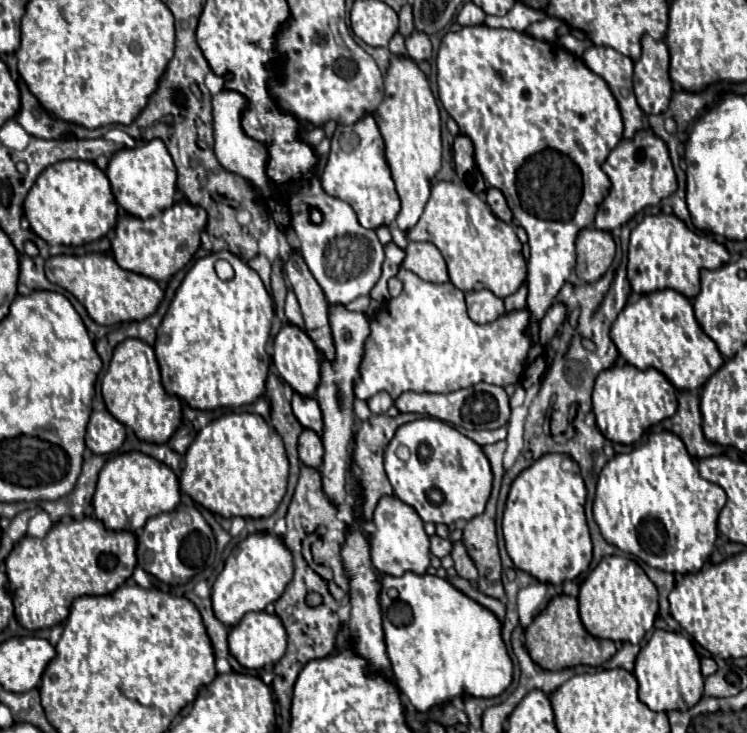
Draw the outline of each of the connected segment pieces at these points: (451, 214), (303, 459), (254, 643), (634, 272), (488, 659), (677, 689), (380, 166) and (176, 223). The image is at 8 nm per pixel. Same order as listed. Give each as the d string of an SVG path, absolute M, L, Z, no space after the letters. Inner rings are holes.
M440 181L432 185L430 199L408 239L428 241L438 247L446 259L450 281L464 293L474 289L490 289L498 297L512 295L526 279L526 261L516 229L498 221L490 207L468 187Z
M304 429L300 435L298 455L300 455L300 463L306 467L318 469L322 465L322 455L324 455L322 441L316 433L310 433L310 429Z
M266 611L246 613L238 625L230 627L228 645L230 645L230 653L238 659L240 665L244 665L246 669L260 669L266 663L276 663L284 655L284 651L286 651L286 629L284 629L278 615L270 615Z
M648 215L630 235L628 247L628 281L636 293L650 293L658 289L674 289L688 299L694 299L700 289L700 269L716 269L728 263L726 247L710 237L696 235L684 221L674 215Z
M404 573L402 577L390 577L382 575L382 593L380 593L380 605L384 613L384 637L386 637L386 651L392 665L392 675L396 679L396 685L402 689L402 693L408 697L412 707L420 713L428 713L434 707L442 707L452 703L456 697L478 697L478 699L494 699L502 695L508 685L512 683L514 665L506 651L504 639L502 639L502 623L498 617L476 603L474 599L466 597L462 591L458 591L454 585L450 585L446 579L440 579L438 575L416 575L416 573ZM388 591L396 591L398 599L390 599ZM400 601L412 609L412 621L406 625L394 625L388 619L390 607Z
M656 629L652 639L636 657L634 675L638 679L638 697L652 711L686 711L696 705L704 693L704 677L700 673L700 657L692 641L684 633Z
M366 113L354 125L338 125L332 135L332 147L324 173L320 175L322 189L346 201L358 215L358 221L366 229L378 229L390 225L400 211L398 193L390 175L390 167L384 157L384 139L376 125L376 119Z
M178 201L172 207L148 219L140 219L126 213L118 219L114 229L112 257L126 271L146 275L154 281L168 281L198 251L200 233L204 227L206 227L206 211L188 201Z

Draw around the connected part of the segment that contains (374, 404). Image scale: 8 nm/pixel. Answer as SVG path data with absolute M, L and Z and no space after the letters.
M380 391L380 393L376 393L370 401L368 401L368 407L370 407L370 411L372 413L376 413L376 415L380 415L380 413L386 413L390 407L394 405L394 399L386 393L386 391Z

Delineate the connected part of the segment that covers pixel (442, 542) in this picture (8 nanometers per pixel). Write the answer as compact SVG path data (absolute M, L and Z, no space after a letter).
M434 535L434 537L430 537L430 551L432 551L432 555L436 555L436 557L442 559L442 557L446 557L446 555L452 553L452 541Z

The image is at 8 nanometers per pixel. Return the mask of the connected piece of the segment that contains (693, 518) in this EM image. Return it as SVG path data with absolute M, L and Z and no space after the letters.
M670 431L652 433L642 447L614 455L602 469L594 519L602 537L650 567L670 573L698 573L714 549L718 513L726 503L722 487L700 477L694 457Z

